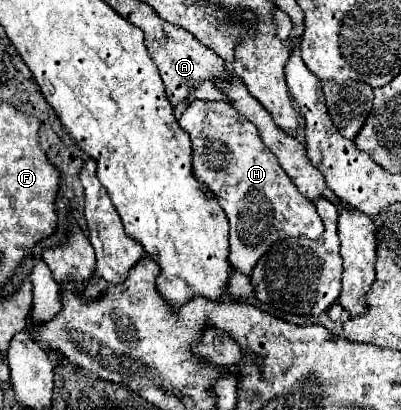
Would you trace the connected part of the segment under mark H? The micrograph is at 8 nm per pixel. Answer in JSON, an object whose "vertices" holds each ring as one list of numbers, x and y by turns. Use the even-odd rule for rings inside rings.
{"vertices":[[192,100,178,124,188,132,192,142,192,172,196,180,216,194,216,200,230,222,228,262,236,272,250,276,256,262,280,238,322,236,324,226,314,204,298,192,280,168,276,156,268,152,258,136,258,128,240,116,232,104]]}

